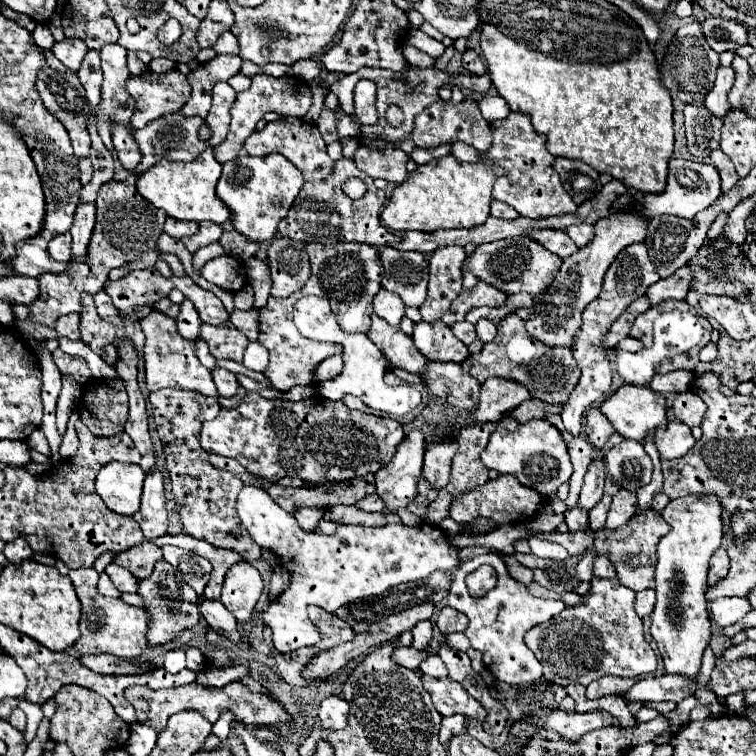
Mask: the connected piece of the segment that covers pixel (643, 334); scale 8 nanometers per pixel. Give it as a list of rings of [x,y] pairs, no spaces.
[[[655,305],[655,307],[651,307],[649,311],[641,313],[641,315],[637,317],[635,325],[631,327],[631,337],[641,339],[643,345],[649,347],[653,342],[653,321],[655,321],[655,317],[657,317],[659,313],[663,313],[663,311],[665,311],[665,305]]]

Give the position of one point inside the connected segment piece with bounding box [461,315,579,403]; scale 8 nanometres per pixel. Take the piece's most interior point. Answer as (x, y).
(550, 373)

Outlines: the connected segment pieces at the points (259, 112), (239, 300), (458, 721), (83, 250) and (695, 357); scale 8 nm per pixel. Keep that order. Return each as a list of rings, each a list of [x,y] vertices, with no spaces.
[[[255,75],[251,77],[251,87],[243,93],[237,93],[235,103],[231,105],[231,129],[227,139],[217,145],[215,151],[215,159],[219,163],[227,163],[231,159],[235,159],[241,151],[243,151],[243,143],[245,139],[255,131],[255,125],[259,119],[263,119],[263,115],[267,111],[275,111],[279,115],[289,115],[289,117],[305,117],[305,113],[309,111],[309,107],[313,105],[311,99],[311,87],[307,81],[297,79],[297,77],[271,77],[271,75]]]
[[[245,285],[239,293],[235,293],[235,309],[247,311],[251,307],[253,307],[253,289],[251,289],[251,285]]]
[[[453,715],[453,717],[443,717],[441,729],[439,729],[439,741],[441,745],[447,745],[451,737],[461,735],[465,731],[465,717]]]
[[[79,203],[77,211],[75,211],[75,221],[71,227],[71,237],[73,237],[73,261],[87,257],[87,245],[91,241],[91,233],[93,233],[93,225],[95,225],[95,205],[85,205]]]
[[[703,345],[693,347],[689,355],[679,355],[679,357],[675,357],[675,359],[667,361],[665,365],[661,365],[661,367],[659,367],[659,373],[667,373],[667,371],[675,371],[675,369],[693,371],[693,369],[695,369],[695,365],[699,363],[699,349],[701,349],[701,347],[703,347]]]

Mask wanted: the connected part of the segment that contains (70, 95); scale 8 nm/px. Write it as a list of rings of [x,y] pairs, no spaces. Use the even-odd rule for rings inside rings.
[[[51,67],[39,71],[37,77],[37,91],[41,95],[43,105],[65,125],[69,137],[71,137],[71,145],[75,149],[75,157],[89,157],[91,151],[91,143],[89,143],[89,133],[87,133],[87,121],[91,117],[91,107],[87,105],[87,97],[83,93],[83,85],[79,83],[79,79],[75,75],[67,75],[61,71],[55,71]]]

